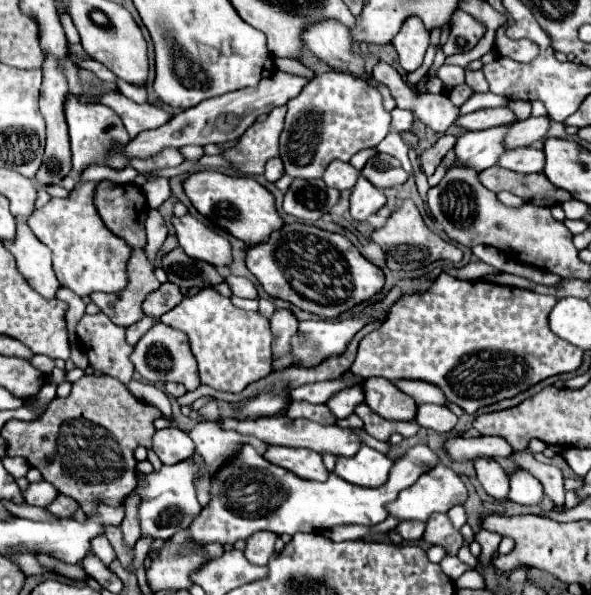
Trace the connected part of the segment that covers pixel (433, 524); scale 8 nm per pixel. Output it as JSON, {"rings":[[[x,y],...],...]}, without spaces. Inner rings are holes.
{"rings":[[[446,513],[430,515],[430,519],[426,523],[424,541],[432,543],[432,545],[442,545],[446,549],[446,555],[456,555],[464,543],[460,531],[454,529],[454,525]]]}

